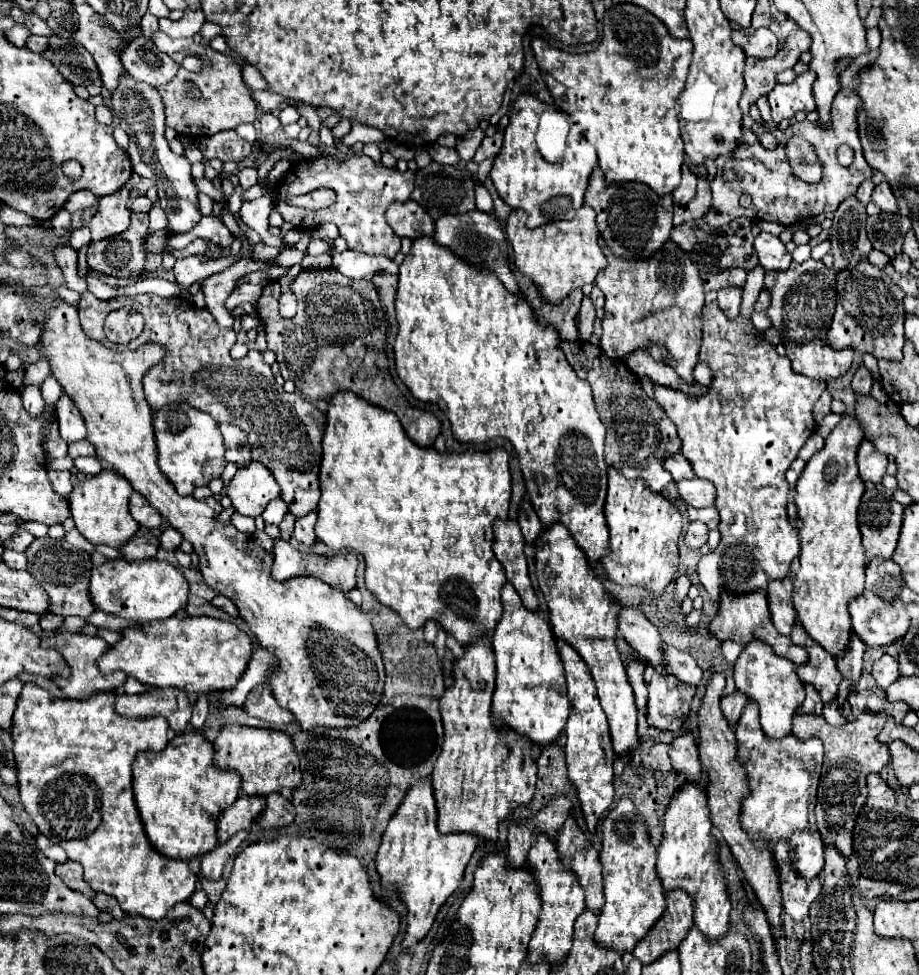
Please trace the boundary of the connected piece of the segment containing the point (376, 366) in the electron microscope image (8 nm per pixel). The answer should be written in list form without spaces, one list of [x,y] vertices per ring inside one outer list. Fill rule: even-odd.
[[[331,268],[303,270],[291,282],[291,292],[297,296],[297,314],[289,320],[279,314],[281,286],[277,282],[265,284],[257,300],[257,316],[267,326],[267,344],[277,354],[281,376],[293,380],[309,400],[329,398],[337,390],[351,390],[367,402],[395,412],[415,444],[431,446],[441,432],[441,420],[433,412],[409,404],[393,384],[385,356],[385,312],[373,284],[365,278],[347,278]]]

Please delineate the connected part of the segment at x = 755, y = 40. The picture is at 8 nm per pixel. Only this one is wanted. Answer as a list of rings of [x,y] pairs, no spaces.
[[[759,28],[753,34],[743,34],[743,30],[733,30],[733,42],[743,48],[747,56],[753,58],[769,58],[779,50],[777,36],[769,28]]]

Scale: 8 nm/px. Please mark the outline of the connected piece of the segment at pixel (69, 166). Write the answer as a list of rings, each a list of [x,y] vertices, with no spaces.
[[[68,160],[61,165],[62,171],[71,179],[78,179],[82,175],[82,166],[76,160]]]

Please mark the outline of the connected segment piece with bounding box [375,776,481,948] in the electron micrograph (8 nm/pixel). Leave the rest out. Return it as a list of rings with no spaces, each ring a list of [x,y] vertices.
[[[419,778],[403,796],[401,806],[391,816],[377,852],[377,872],[383,886],[395,886],[407,904],[407,934],[403,946],[419,942],[431,928],[443,902],[459,888],[463,870],[479,844],[479,836],[467,832],[441,834],[437,828],[437,804],[431,778]]]

